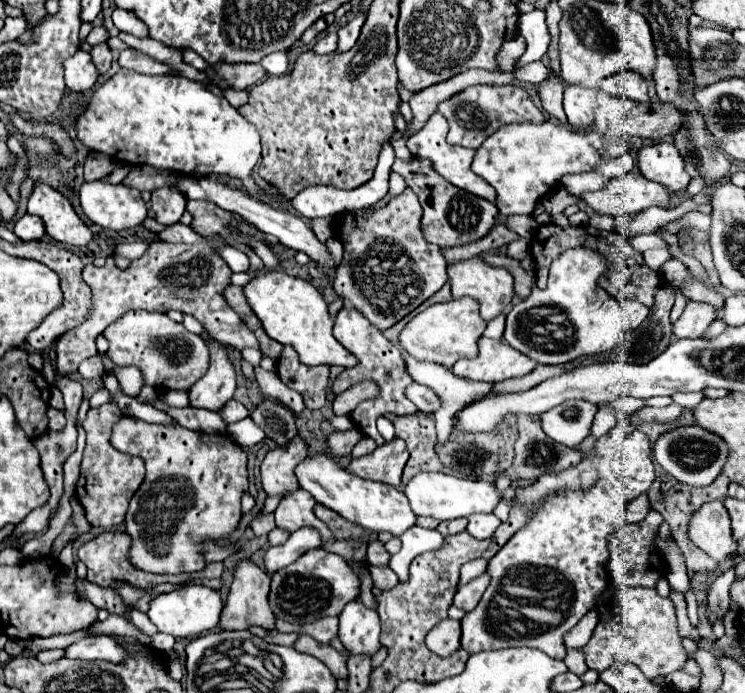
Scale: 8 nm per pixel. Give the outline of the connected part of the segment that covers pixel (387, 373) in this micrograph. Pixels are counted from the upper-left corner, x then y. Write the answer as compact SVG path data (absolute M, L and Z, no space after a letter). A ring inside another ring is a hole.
M349 303L343 305L343 309L335 315L335 329L333 329L335 339L347 349L351 351L357 359L359 365L353 369L345 369L335 381L333 381L333 393L343 393L349 387L353 387L355 383L361 381L375 381L379 387L379 395L375 399L367 399L363 403L357 405L357 409L351 413L353 423L357 425L357 429L361 429L365 435L375 439L375 419L385 415L385 413L393 413L393 415L413 415L417 413L417 407L403 395L405 387L411 385L411 377L405 371L405 361L401 357L401 351L395 343L391 343L389 339L383 337L383 333L379 329L375 329L355 307L351 307Z

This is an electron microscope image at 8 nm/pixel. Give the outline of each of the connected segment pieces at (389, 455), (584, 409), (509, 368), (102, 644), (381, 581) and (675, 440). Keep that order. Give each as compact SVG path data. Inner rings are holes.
M393 439L381 447L377 447L373 453L360 458L353 458L349 463L349 471L371 481L381 481L393 487L399 487L403 467L407 463L407 447L403 439Z
M565 401L541 415L541 427L553 441L569 449L579 449L591 435L595 411L597 405L589 401Z
M481 337L479 355L475 359L463 359L453 365L455 375L473 381L505 381L513 377L527 375L537 363L523 355L521 351L509 347L505 341L495 341Z
M99 635L99 637L85 637L77 641L75 645L65 649L69 659L87 659L87 661L109 661L113 665L121 665L127 657L127 653L117 645L115 639L109 635Z
M371 567L371 575L373 575L375 587L381 591L391 589L399 583L399 577L395 575L395 571L391 567Z
M699 425L671 429L671 431L663 433L663 435L659 435L655 445L653 445L653 461L667 475L675 477L679 483L693 485L693 487L711 485L723 473L727 457L729 457L727 443L719 435L707 431L707 429L699 427Z

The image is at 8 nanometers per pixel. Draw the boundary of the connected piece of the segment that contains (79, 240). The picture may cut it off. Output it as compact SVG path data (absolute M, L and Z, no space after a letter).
M47 183L33 187L27 213L43 219L47 235L67 245L87 245L93 239L91 229L77 217L69 199Z

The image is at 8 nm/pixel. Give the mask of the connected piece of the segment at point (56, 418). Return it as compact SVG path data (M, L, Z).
M49 409L49 429L63 431L65 429L65 415L57 409Z

